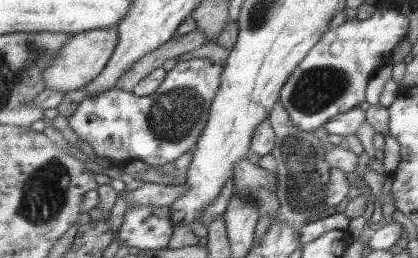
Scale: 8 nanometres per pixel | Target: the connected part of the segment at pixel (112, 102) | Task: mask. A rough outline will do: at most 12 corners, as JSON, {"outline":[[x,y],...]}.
{"outline":[[179,61],[153,94],[85,97],[97,157],[174,162],[197,142],[225,62]]}

